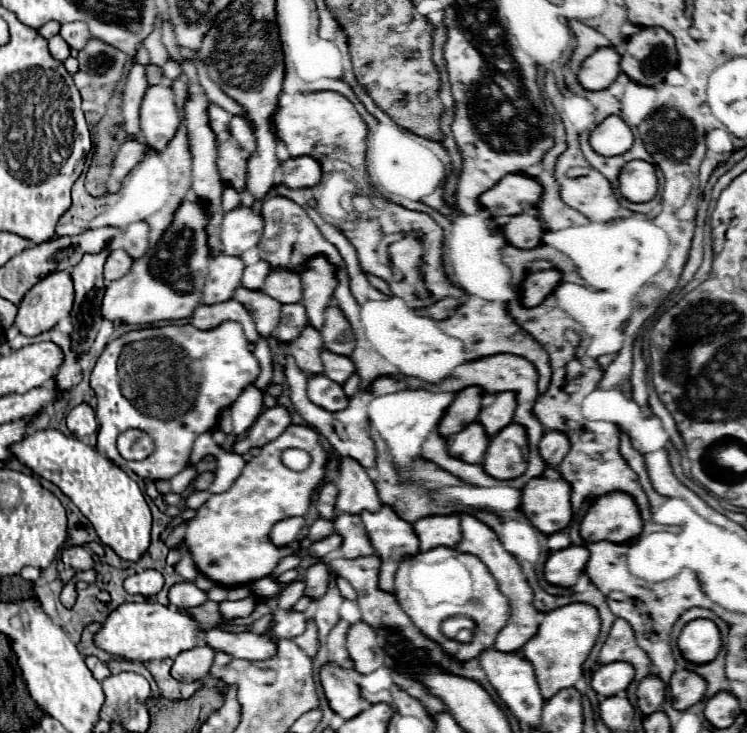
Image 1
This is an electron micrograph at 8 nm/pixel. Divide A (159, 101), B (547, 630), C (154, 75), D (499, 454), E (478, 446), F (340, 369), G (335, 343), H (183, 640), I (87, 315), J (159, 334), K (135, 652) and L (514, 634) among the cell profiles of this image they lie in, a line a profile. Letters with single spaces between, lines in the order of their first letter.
A
B
C
D
E
F
G
H K
I
J
L

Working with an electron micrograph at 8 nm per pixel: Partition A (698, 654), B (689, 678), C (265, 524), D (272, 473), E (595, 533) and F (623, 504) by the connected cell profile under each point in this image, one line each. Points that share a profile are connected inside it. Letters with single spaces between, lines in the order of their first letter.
A
B
C D
E F

